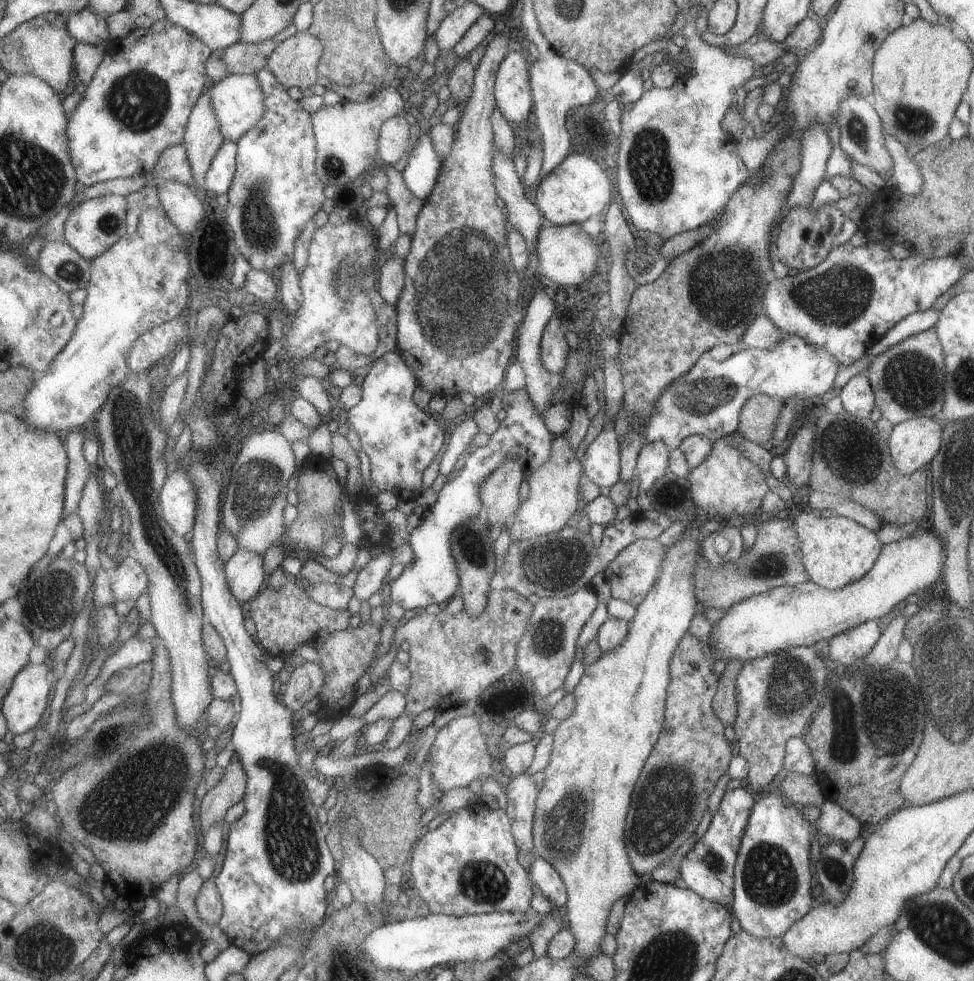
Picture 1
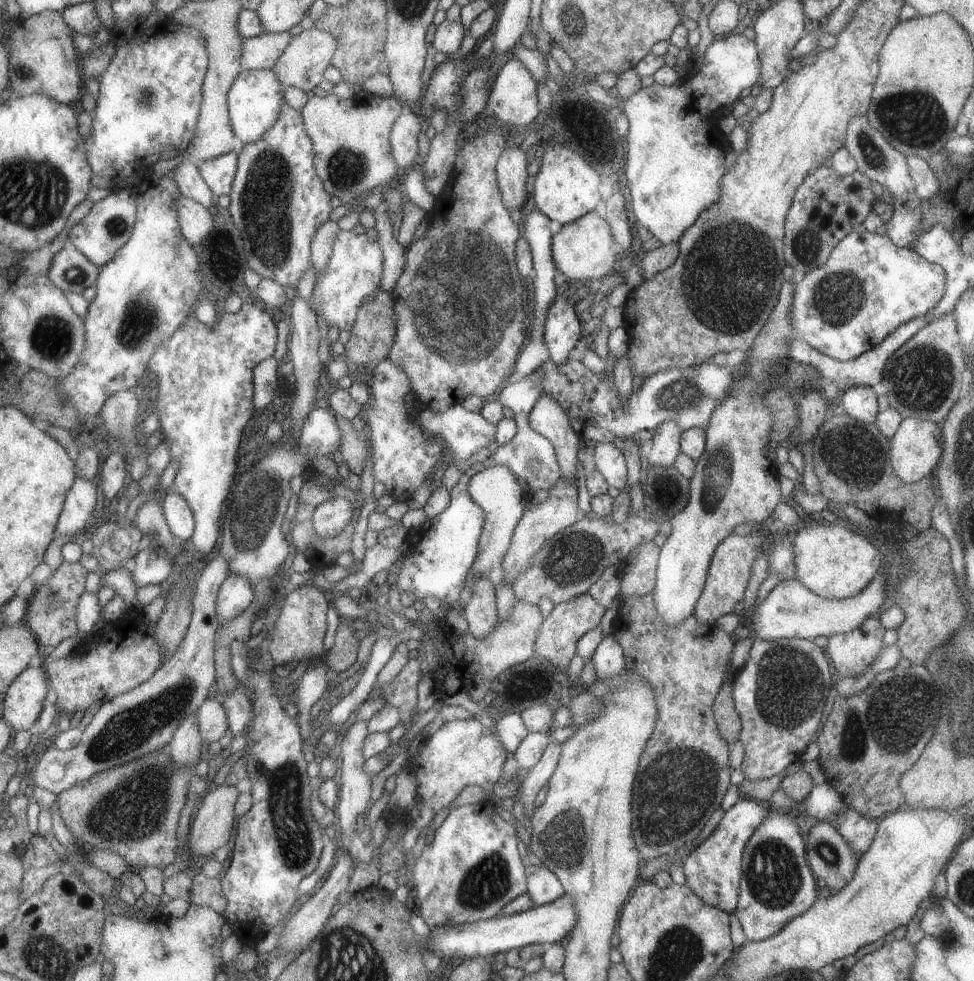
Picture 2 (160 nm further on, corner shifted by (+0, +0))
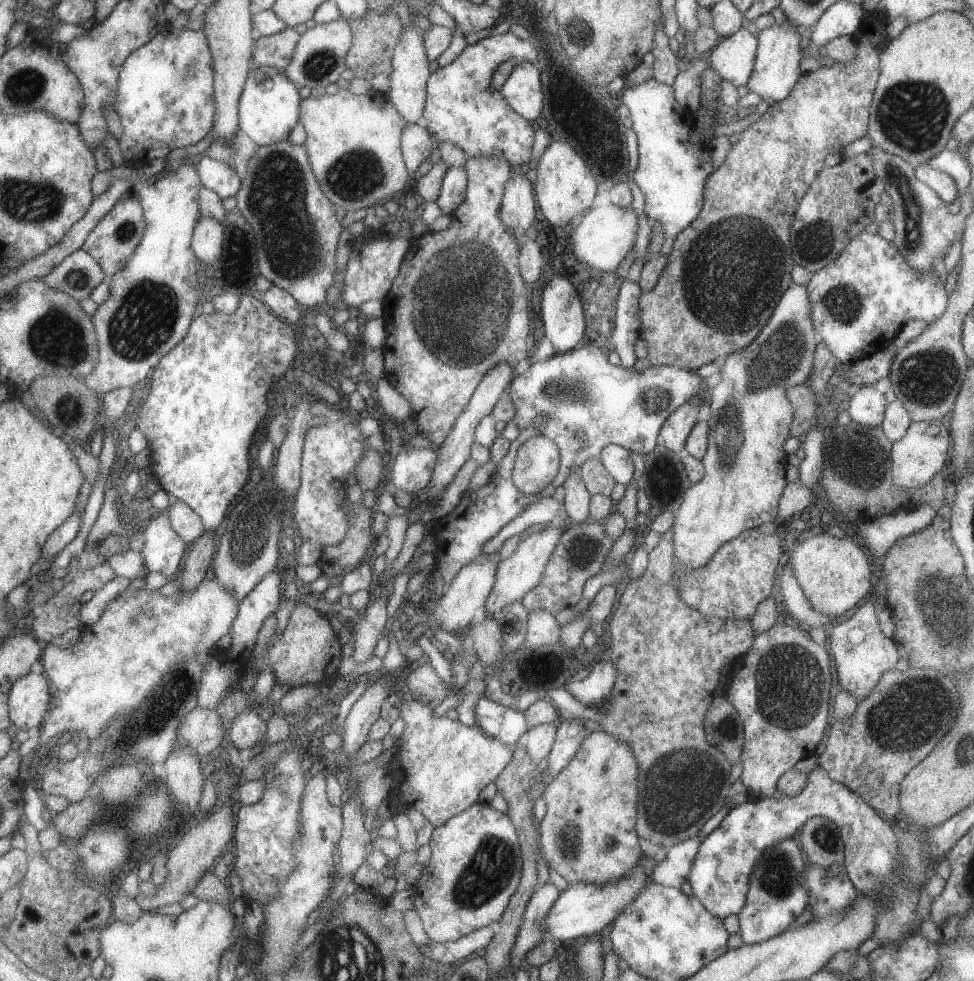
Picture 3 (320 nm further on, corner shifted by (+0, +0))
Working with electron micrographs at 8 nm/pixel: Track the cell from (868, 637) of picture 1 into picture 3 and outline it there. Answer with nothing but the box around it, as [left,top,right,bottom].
[827,594,900,701]

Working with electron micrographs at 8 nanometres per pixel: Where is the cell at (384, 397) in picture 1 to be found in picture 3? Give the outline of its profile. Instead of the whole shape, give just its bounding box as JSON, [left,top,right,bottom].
[390,447,435,493]

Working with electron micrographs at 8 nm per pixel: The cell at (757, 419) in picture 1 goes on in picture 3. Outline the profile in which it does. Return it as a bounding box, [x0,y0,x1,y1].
[786,383,817,438]

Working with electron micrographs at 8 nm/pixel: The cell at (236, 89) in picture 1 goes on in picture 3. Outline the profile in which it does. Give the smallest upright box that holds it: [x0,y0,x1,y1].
[239,66,303,147]

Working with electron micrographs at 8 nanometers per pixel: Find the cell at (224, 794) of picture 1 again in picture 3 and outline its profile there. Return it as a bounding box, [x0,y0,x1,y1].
[137,800,236,914]

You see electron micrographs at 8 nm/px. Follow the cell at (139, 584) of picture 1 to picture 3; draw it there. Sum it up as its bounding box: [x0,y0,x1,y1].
[140,510,191,579]

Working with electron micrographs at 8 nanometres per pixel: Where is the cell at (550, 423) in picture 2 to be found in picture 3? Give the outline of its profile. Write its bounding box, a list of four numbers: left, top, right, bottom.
[562,469,591,524]

